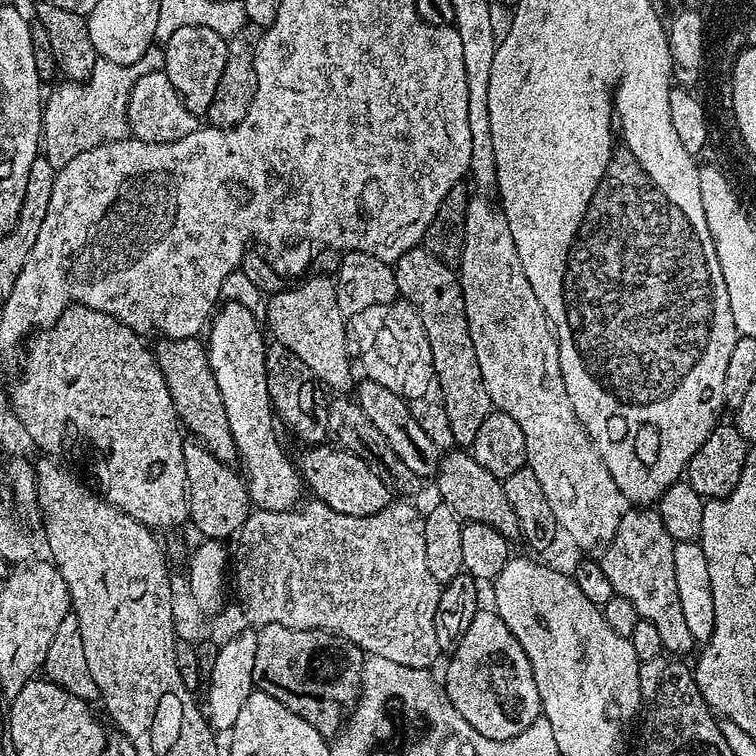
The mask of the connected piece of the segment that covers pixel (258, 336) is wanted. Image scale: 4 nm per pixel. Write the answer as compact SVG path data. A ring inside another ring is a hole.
M236 298L228 301L229 304L221 303L215 309L207 325L206 347L212 373L218 382L218 394L222 394L226 406L226 422L230 422L230 434L234 434L236 454L239 463L244 463L242 475L248 486L248 497L259 510L290 510L301 503L302 479L297 465L293 461L291 464L280 449L280 440L272 429L274 409L268 397L265 333L261 321L260 324L256 321L255 311L240 305Z

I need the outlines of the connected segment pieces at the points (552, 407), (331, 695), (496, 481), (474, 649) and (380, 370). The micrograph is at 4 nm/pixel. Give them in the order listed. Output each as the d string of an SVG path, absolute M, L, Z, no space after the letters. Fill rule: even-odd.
M473 195L466 206L465 246L458 265L466 322L470 326L470 342L474 342L478 370L482 370L482 382L486 382L486 394L490 394L493 409L510 414L510 418L518 422L526 438L526 467L534 470L546 493L546 502L550 502L550 510L554 510L559 531L568 532L569 538L580 548L600 550L612 541L614 534L618 534L618 522L622 522L626 501L614 478L610 478L610 470L606 470L588 431L582 422L578 422L574 406L570 406L570 394L566 394L566 382L558 358L556 333L552 331L542 302L538 302L538 294L534 294L530 286L530 278L526 278L526 270L522 270L522 258L518 258L518 246L514 246L514 234L510 234L503 211L484 196L487 195Z
M275 626L274 634L276 634L276 637L273 638L272 645L268 645L267 642L261 642L258 646L256 657L254 658L254 674L252 675L253 685L255 685L259 691L270 694L270 698L278 698L278 702L282 702L287 708L294 710L294 714L306 718L306 722L310 722L310 726L314 726L314 730L318 730L326 738L335 737L345 723L346 713L360 698L360 683L362 682L362 672L364 670L366 654L354 642L350 642L341 636L336 636L333 632L323 632L321 628L291 628L290 626Z
M449 451L436 469L434 482L440 491L439 499L450 506L450 510L454 510L461 521L469 524L482 522L486 526L494 526L494 530L498 530L498 534L502 534L510 542L521 539L518 514L514 514L509 500L506 499L501 477L490 474L490 470L486 470L486 466L479 464L467 451Z
M478 610L474 614L474 622L466 630L462 642L458 642L458 650L450 654L452 660L448 669L442 675L442 687L449 702L452 703L452 711L458 717L461 716L472 732L482 734L491 740L509 740L522 730L526 730L535 720L541 719L540 699L538 698L538 686L534 683L534 670L530 666L530 658L522 646L518 646L518 638L510 634L506 622L502 622L500 615L495 610Z
M397 298L390 304L379 304L362 310L362 314L351 317L350 328L354 333L354 340L360 343L360 360L364 363L363 375L369 380L386 386L386 390L394 390L403 400L414 401L434 383L434 354L430 350L430 338L426 338L426 326L422 326L422 318L418 310L403 298Z

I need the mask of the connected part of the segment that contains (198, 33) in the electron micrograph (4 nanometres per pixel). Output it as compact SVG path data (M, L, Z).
M184 26L162 46L165 54L163 71L170 78L170 86L178 90L182 102L186 102L186 110L198 118L207 117L210 102L214 102L226 67L227 46L227 39L206 26Z

